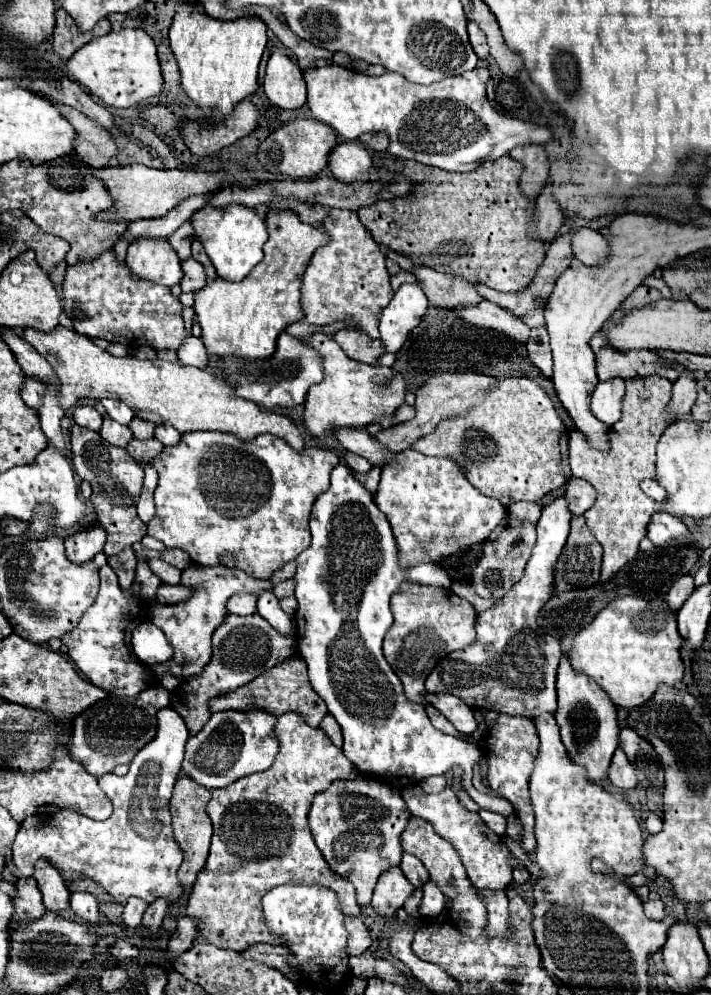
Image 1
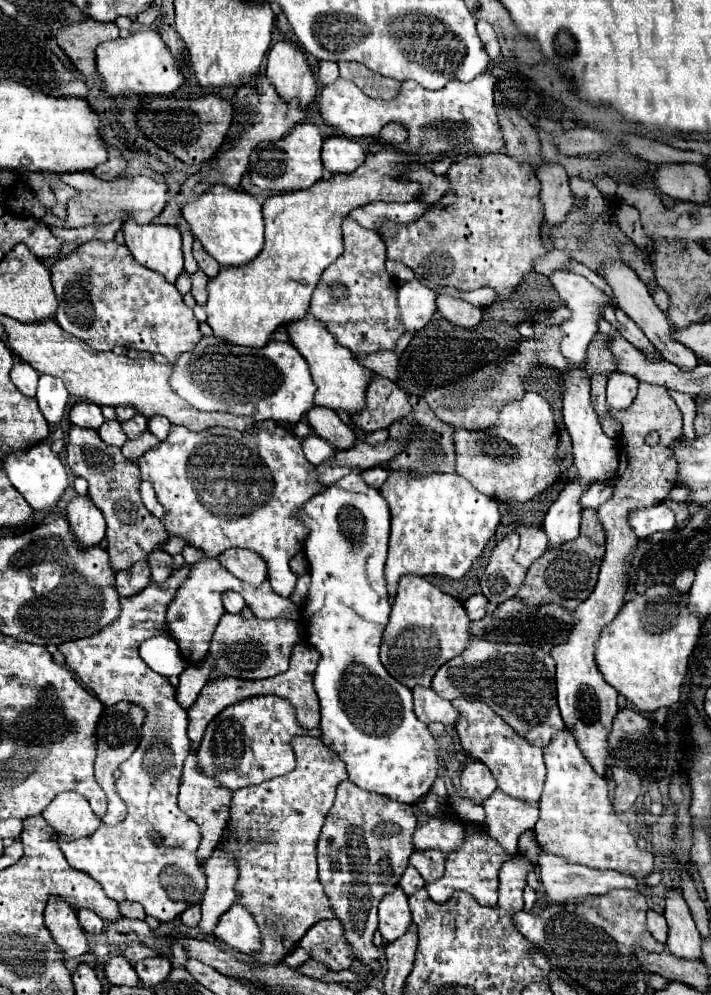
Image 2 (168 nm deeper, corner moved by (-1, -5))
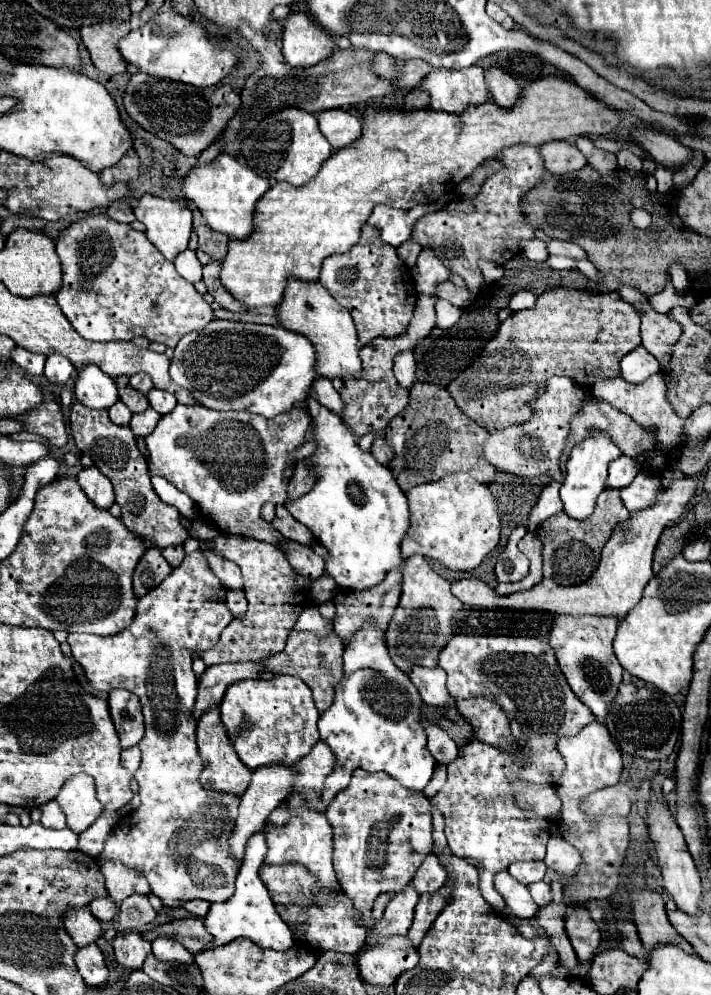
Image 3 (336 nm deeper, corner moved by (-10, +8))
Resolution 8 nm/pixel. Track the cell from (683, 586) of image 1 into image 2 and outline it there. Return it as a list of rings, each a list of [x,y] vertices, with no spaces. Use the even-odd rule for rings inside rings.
[[[683,570],[683,572],[675,578],[675,588],[677,588],[677,592],[687,594],[689,588],[691,588],[691,584],[693,584],[693,580],[695,580],[695,572],[693,572],[693,570]]]

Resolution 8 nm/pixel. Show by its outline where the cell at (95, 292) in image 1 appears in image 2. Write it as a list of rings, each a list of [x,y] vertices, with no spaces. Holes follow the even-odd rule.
[[[91,240],[77,246],[67,258],[61,258],[51,268],[51,280],[55,296],[59,300],[55,322],[65,332],[91,344],[91,348],[95,350],[109,352],[115,346],[123,346],[131,350],[147,350],[151,354],[159,352],[171,364],[175,364],[175,358],[179,358],[183,352],[191,352],[201,340],[199,322],[193,316],[193,310],[185,306],[183,296],[177,292],[177,288],[163,280],[163,276],[159,276],[157,272],[137,264],[127,246],[121,246],[115,240]]]

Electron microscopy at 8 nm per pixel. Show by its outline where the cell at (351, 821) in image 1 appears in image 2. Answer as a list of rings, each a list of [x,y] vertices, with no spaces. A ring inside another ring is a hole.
[[[349,780],[343,782],[343,810],[331,810],[325,818],[319,842],[317,842],[317,862],[319,862],[319,880],[329,896],[331,908],[335,910],[337,918],[345,926],[345,938],[353,946],[355,958],[363,964],[369,964],[373,970],[379,970],[379,950],[373,946],[373,934],[377,930],[377,904],[379,900],[389,894],[403,876],[409,856],[413,852],[411,836],[417,828],[417,818],[411,804],[399,804],[383,794],[361,790],[359,786],[351,784]]]

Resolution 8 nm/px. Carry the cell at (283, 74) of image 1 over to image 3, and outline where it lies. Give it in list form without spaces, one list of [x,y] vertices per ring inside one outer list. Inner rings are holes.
[[[304,11],[286,17],[282,53],[292,67],[312,67],[332,55],[336,39]]]

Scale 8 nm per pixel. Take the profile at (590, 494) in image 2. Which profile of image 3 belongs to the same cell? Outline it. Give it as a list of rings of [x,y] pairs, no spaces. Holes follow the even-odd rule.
[[[620,455],[616,461],[610,463],[608,469],[608,487],[610,489],[622,489],[634,481],[638,475],[638,463],[632,457]]]

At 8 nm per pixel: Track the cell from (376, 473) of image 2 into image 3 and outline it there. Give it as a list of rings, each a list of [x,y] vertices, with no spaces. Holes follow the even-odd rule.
[[[376,435],[374,445],[372,445],[372,455],[374,455],[382,465],[388,465],[390,459],[394,457],[394,451],[392,451],[392,447],[388,447],[388,443],[384,441],[382,435]]]

